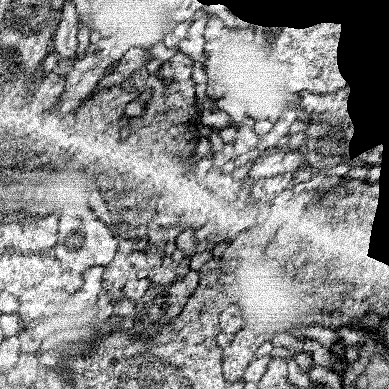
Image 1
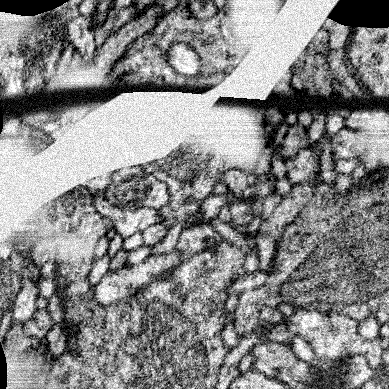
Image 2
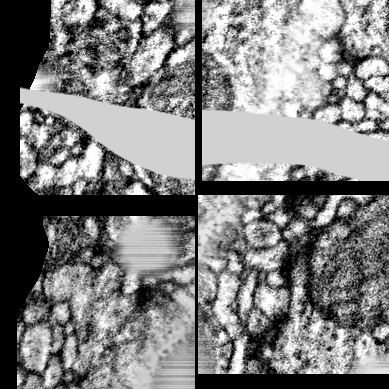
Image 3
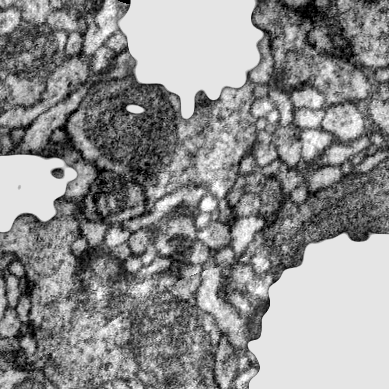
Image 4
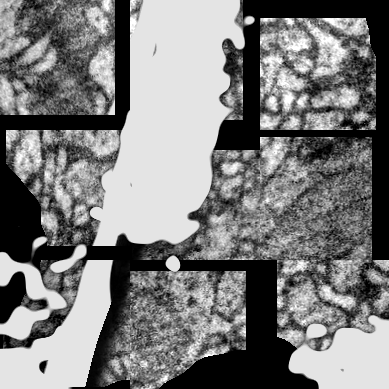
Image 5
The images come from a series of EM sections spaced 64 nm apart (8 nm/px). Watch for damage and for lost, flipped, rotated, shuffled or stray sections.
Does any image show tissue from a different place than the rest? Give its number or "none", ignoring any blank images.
none

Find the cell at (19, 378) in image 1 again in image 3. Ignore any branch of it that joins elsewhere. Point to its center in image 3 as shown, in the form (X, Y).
(52, 378)

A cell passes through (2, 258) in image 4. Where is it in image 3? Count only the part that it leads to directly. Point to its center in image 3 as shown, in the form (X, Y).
(36, 311)

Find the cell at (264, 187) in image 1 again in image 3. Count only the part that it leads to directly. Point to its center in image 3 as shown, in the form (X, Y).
(378, 109)

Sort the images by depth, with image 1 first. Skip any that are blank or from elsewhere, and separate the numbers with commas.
1, 5, 2, 4, 3

